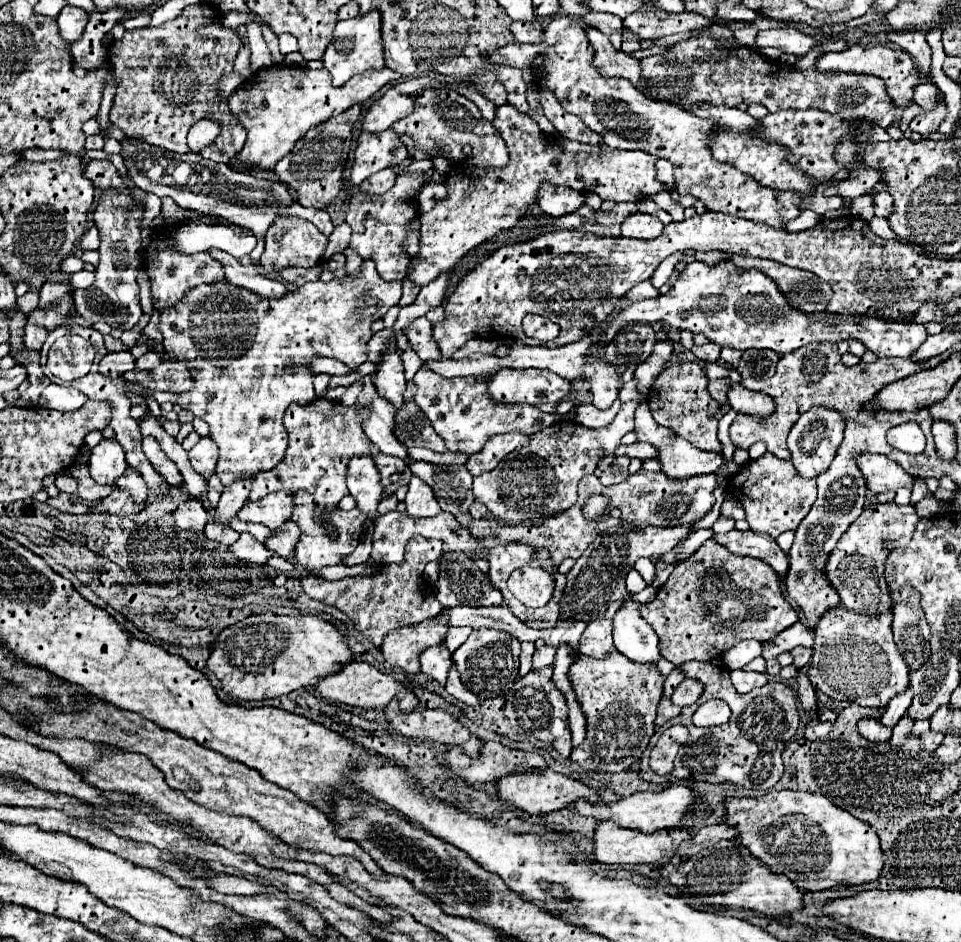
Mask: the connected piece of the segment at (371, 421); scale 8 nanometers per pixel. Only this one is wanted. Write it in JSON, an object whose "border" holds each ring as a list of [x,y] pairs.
{"border":[[[362,376],[362,384],[364,384],[364,388],[358,394],[358,400],[354,406],[364,406],[370,410],[370,416],[362,422],[366,436],[384,454],[390,454],[396,458],[406,458],[406,448],[402,446],[402,442],[394,440],[394,434],[392,434],[394,414],[396,414],[394,406],[376,392],[370,376]]]}

